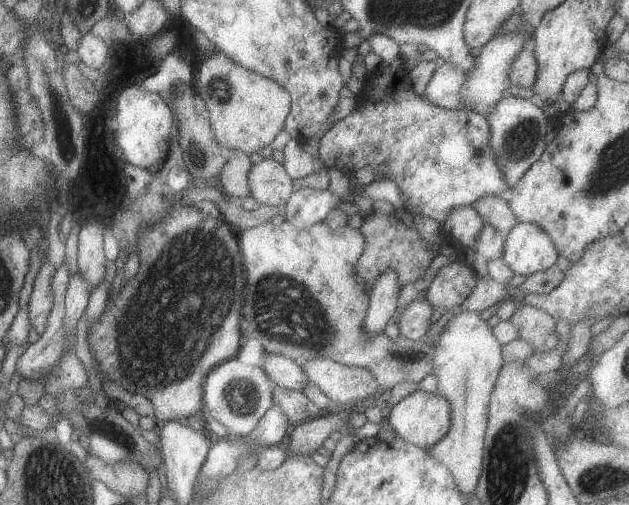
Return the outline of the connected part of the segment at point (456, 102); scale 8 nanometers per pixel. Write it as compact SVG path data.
M444 62L434 71L425 89L426 99L444 109L466 110L460 89L466 83L468 75L465 71L451 63Z

